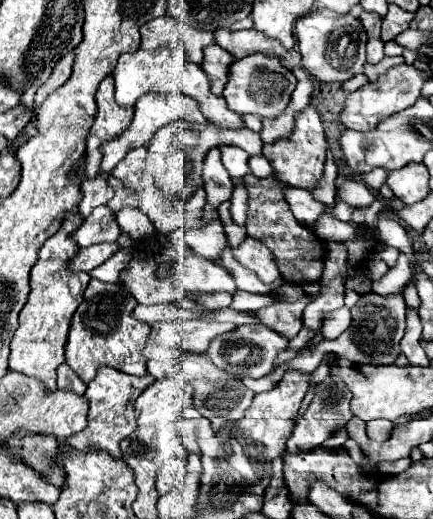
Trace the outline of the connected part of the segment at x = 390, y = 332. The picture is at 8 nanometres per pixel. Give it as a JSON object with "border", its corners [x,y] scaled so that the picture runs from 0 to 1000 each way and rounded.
{"border":[[[843,565],[834,568],[834,576],[824,580],[820,592],[811,592],[811,607],[815,607],[815,618],[806,626],[801,638],[792,638],[778,653],[746,653],[737,665],[718,665],[714,669],[700,669],[677,692],[649,699],[649,707],[640,707],[635,715],[626,715],[617,726],[603,726],[603,730],[561,730],[561,738],[589,753],[589,757],[607,757],[607,753],[626,753],[644,726],[654,726],[667,711],[677,715],[700,715],[709,719],[714,707],[718,715],[732,711],[737,696],[751,688],[751,680],[774,680],[778,688],[797,688],[815,699],[857,699],[857,703],[903,703],[912,699],[917,684],[926,680],[921,676],[921,657],[931,649],[931,634],[935,634],[935,611],[931,611],[931,599],[935,599],[935,580],[931,580],[931,568],[871,568],[871,565]]]}

